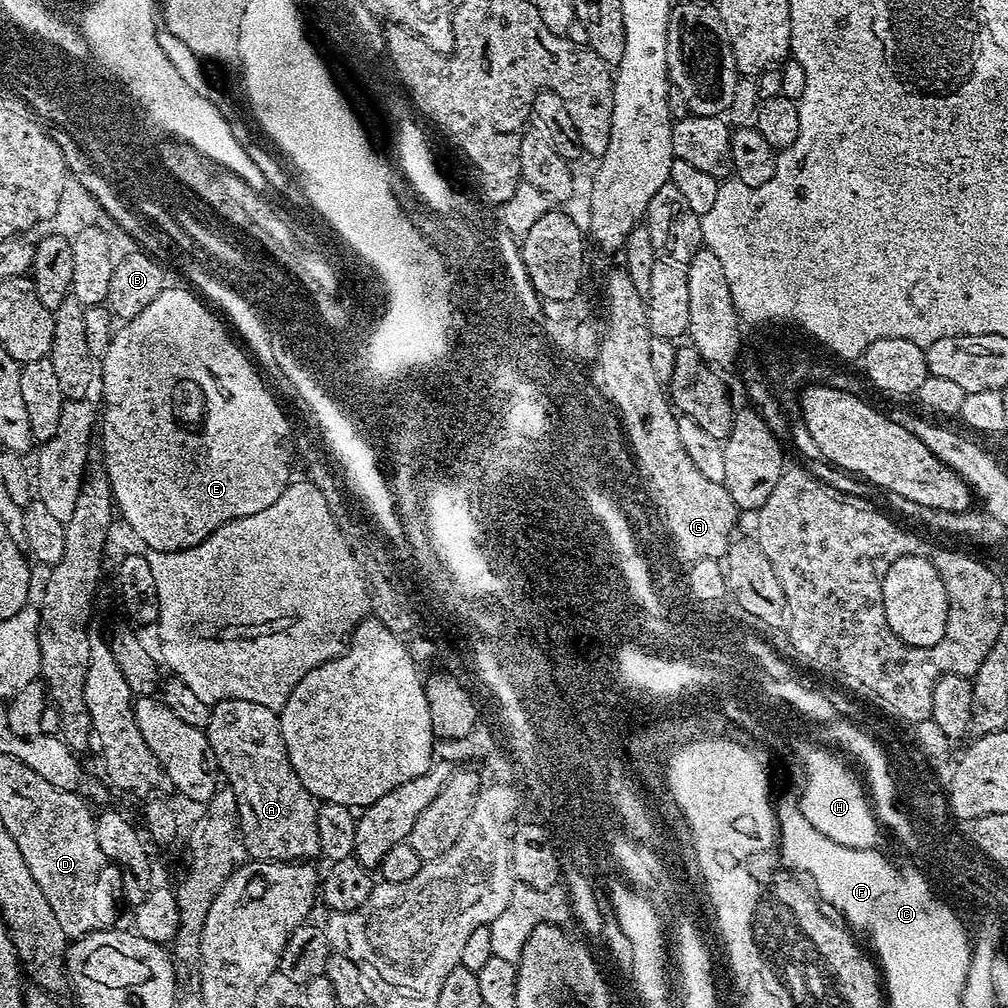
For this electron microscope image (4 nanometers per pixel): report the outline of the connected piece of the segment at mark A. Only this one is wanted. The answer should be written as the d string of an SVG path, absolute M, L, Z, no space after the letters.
M230 698L229 700L220 700L218 703L211 705L212 717L207 726L208 741L214 750L214 754L220 763L220 770L223 779L226 781L227 787L234 790L236 801L238 802L238 832L242 837L242 848L249 853L247 854L254 860L299 860L301 862L311 861L313 858L321 855L318 822L316 821L316 812L318 809L317 801L306 790L306 786L302 786L302 778L298 778L298 774L294 770L294 766L288 757L286 750L286 742L280 733L280 718L277 712L270 710L266 706L258 706L258 702L246 702L242 698Z

